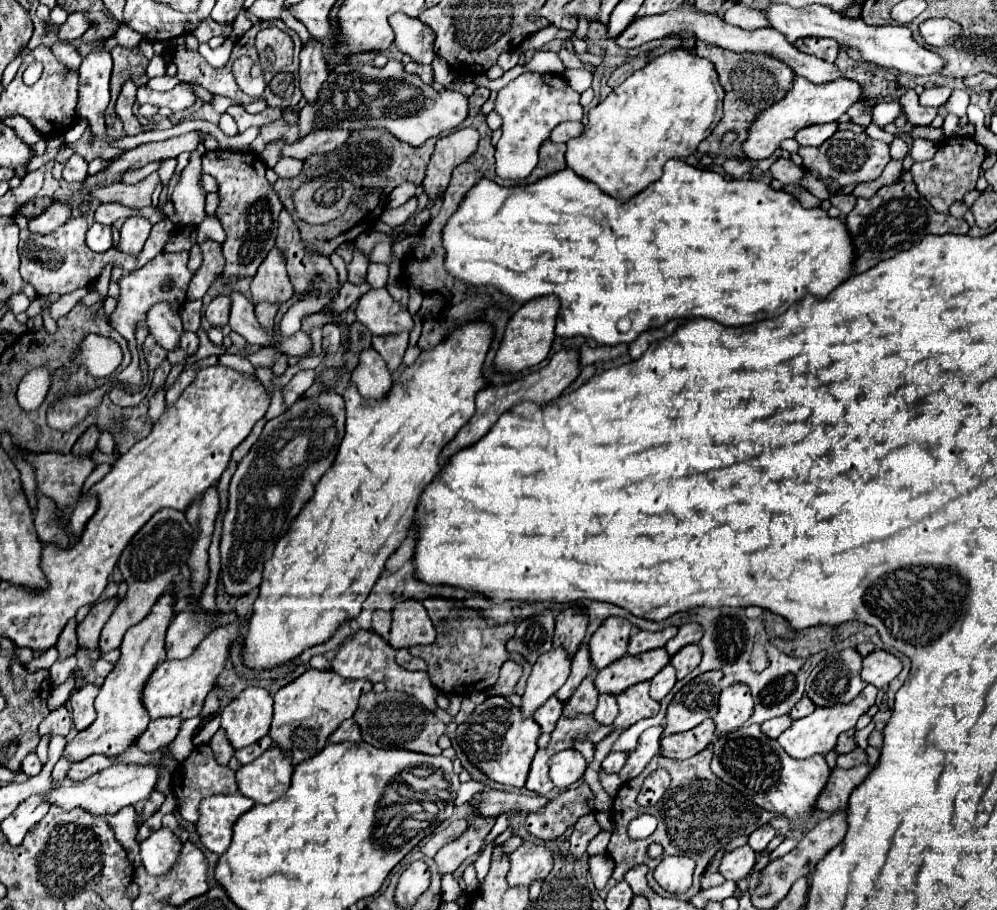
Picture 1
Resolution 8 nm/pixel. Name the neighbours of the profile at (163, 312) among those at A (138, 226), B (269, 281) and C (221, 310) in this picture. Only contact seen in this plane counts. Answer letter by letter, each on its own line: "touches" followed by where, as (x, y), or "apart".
A: apart
B: apart
C: apart

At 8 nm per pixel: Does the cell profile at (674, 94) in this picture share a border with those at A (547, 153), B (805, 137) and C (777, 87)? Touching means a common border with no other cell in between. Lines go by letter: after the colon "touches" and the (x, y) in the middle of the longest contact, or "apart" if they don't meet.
A: touches (564, 154)
B: apart
C: touches (709, 61)

